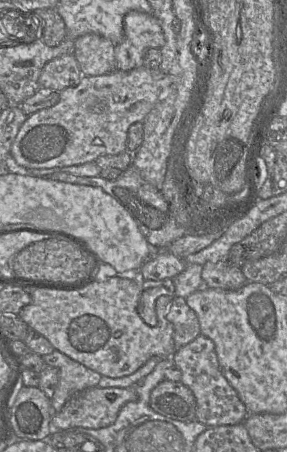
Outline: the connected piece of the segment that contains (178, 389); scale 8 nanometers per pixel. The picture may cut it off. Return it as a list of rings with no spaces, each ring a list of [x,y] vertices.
[[[164,379],[156,385],[150,394],[150,407],[155,412],[178,421],[197,420],[195,396],[181,381]]]

